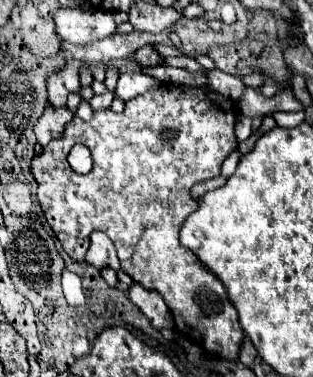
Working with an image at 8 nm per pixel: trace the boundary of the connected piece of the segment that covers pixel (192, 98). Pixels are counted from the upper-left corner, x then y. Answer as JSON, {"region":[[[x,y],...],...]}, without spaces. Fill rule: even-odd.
{"region":[[[160,83],[156,89],[152,91],[146,91],[130,101],[126,101],[126,107],[122,113],[114,113],[112,109],[102,109],[102,111],[94,111],[92,119],[90,121],[82,121],[78,117],[74,117],[68,127],[64,127],[62,135],[58,139],[52,139],[52,143],[48,143],[48,147],[44,147],[44,151],[40,155],[36,155],[32,159],[32,173],[34,173],[34,179],[38,183],[38,199],[40,199],[40,205],[44,209],[44,217],[46,221],[50,223],[50,227],[54,229],[56,237],[60,239],[62,243],[62,249],[76,261],[80,261],[80,251],[86,251],[90,247],[90,229],[102,229],[116,245],[116,251],[118,251],[118,259],[122,261],[122,271],[126,271],[138,285],[142,285],[144,289],[154,289],[158,291],[166,305],[170,307],[172,315],[174,315],[174,321],[178,323],[180,331],[184,331],[186,335],[194,337],[198,343],[202,343],[202,347],[208,351],[208,353],[216,353],[220,355],[222,359],[230,359],[230,361],[236,361],[238,359],[238,353],[240,353],[240,347],[242,347],[242,339],[244,339],[244,331],[240,327],[240,321],[238,321],[238,311],[232,307],[230,299],[228,299],[228,293],[224,289],[224,285],[220,283],[220,279],[216,279],[216,275],[212,275],[212,271],[208,271],[208,267],[204,267],[200,263],[200,259],[196,259],[196,255],[192,255],[192,251],[180,247],[180,227],[184,223],[184,219],[198,207],[198,201],[194,197],[190,197],[190,187],[198,181],[204,181],[204,179],[212,179],[216,175],[220,175],[220,167],[224,163],[224,159],[238,147],[238,139],[236,139],[236,133],[234,133],[234,125],[236,125],[236,115],[238,115],[238,109],[236,109],[236,101],[212,91],[210,87],[186,87],[186,85],[174,85],[174,83]],[[164,131],[176,131],[176,135],[172,139],[164,139]],[[74,143],[84,143],[90,153],[92,153],[92,159],[94,159],[94,169],[88,173],[88,175],[78,175],[72,171],[72,167],[68,165],[66,161],[66,155],[68,155],[68,149],[72,149]]]}

